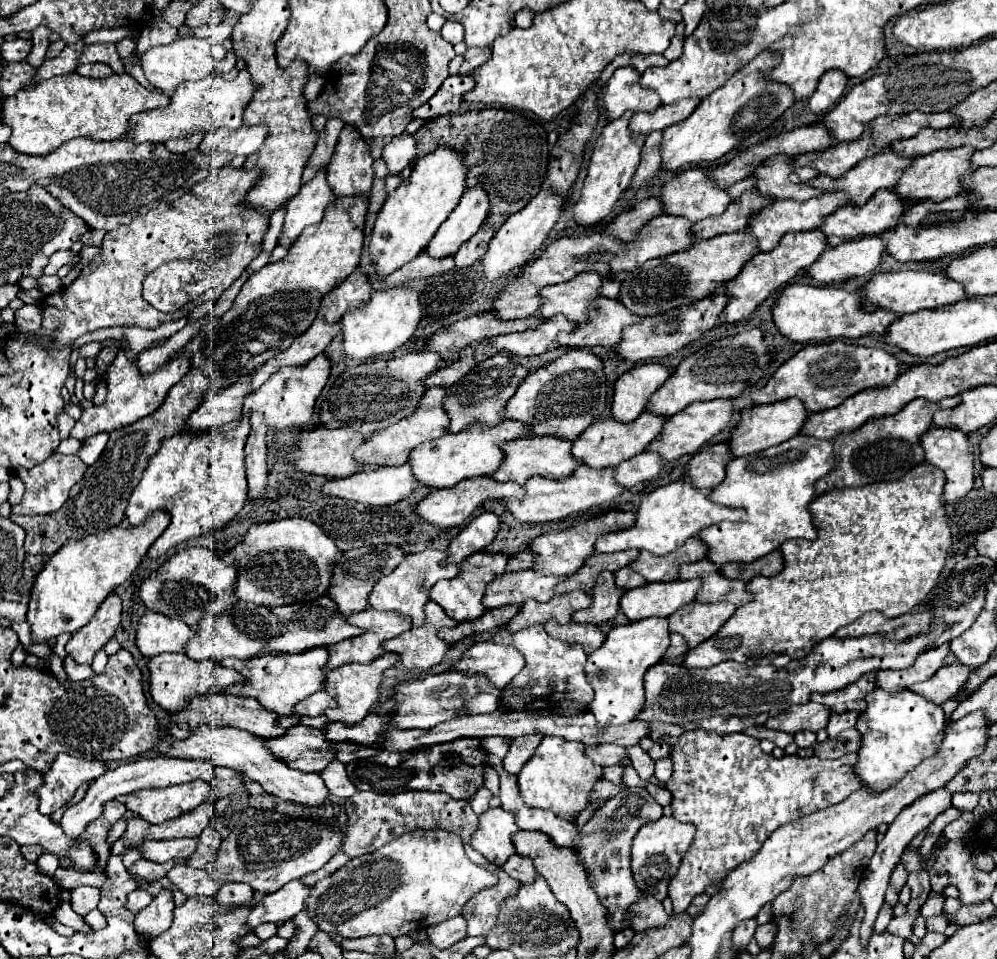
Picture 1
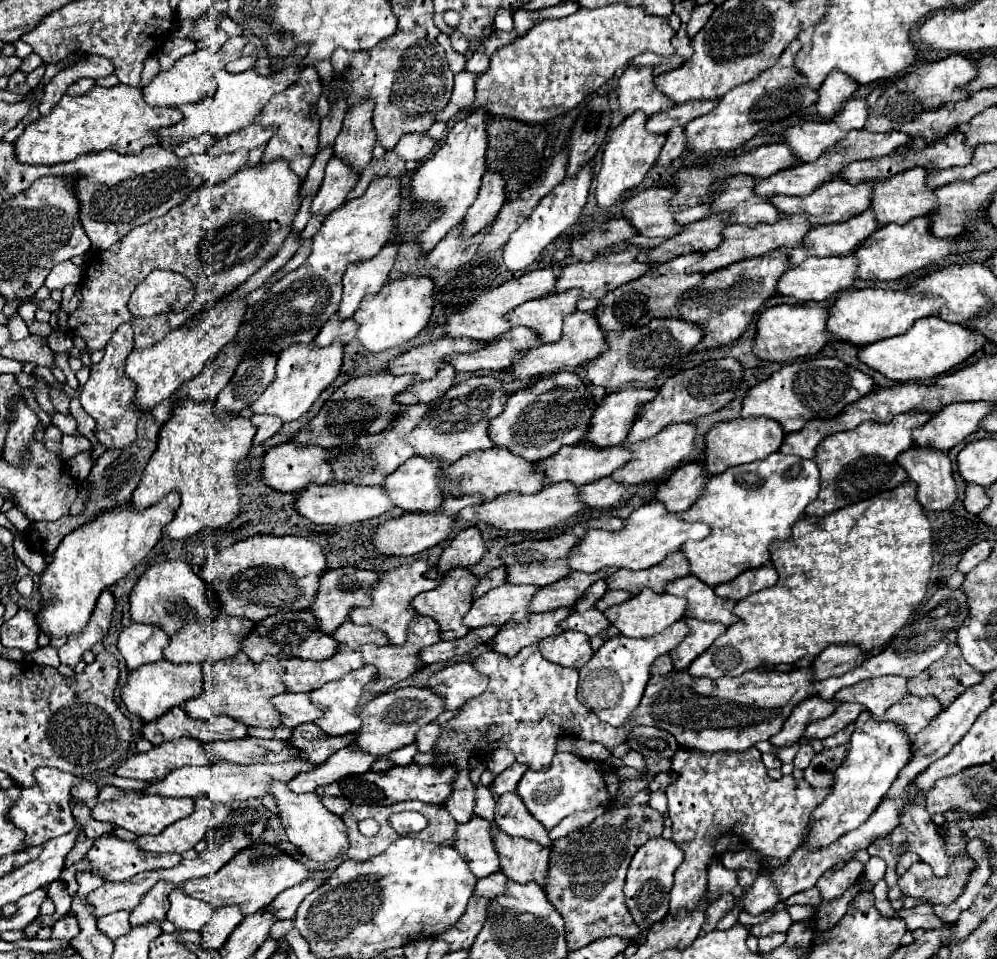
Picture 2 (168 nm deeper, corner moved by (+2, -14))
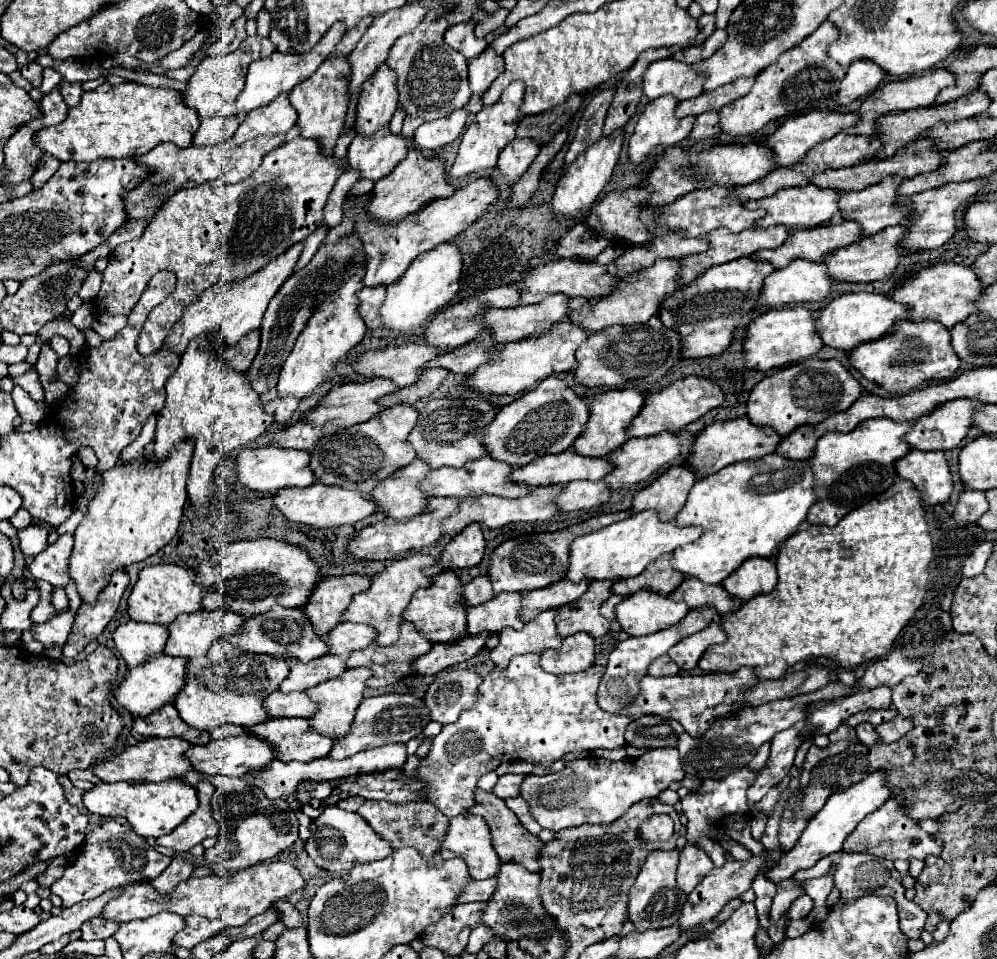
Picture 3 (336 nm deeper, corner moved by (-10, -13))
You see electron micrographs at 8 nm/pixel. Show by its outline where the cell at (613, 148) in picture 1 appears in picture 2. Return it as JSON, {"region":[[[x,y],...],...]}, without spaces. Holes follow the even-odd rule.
{"region":[[[634,112],[620,126],[616,126],[612,130],[612,136],[606,142],[606,148],[604,148],[604,154],[602,154],[600,172],[596,176],[596,202],[598,202],[600,212],[606,212],[628,190],[636,188],[644,180],[644,176],[652,168],[652,164],[656,162],[656,156],[660,154],[660,150],[664,146],[666,134],[650,134],[650,132],[646,132],[646,128],[644,128],[646,120],[648,118],[644,116],[644,112]]]}

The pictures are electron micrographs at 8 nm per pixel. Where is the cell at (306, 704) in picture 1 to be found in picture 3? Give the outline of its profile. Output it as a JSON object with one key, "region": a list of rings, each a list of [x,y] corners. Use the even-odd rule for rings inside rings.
{"region":[[[274,691],[264,699],[264,709],[270,717],[302,717],[310,719],[316,713],[316,705],[310,701],[310,697],[302,691],[294,693],[282,693]]]}

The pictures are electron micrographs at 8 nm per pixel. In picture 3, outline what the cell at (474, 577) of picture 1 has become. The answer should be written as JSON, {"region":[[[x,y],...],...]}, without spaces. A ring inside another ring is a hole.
{"region":[[[440,571],[432,579],[432,587],[424,587],[412,595],[412,603],[404,609],[404,621],[410,621],[430,643],[452,643],[466,631],[466,607],[460,603],[462,583],[454,571]]]}

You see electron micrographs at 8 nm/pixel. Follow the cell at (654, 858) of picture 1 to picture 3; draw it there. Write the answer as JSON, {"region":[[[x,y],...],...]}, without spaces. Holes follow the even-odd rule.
{"region":[[[652,851],[648,859],[644,861],[644,867],[640,869],[640,875],[636,877],[636,883],[632,885],[632,891],[628,895],[628,917],[634,923],[636,931],[648,931],[648,929],[660,929],[670,927],[678,921],[682,905],[686,903],[684,891],[676,885],[676,869],[678,869],[678,851]]]}

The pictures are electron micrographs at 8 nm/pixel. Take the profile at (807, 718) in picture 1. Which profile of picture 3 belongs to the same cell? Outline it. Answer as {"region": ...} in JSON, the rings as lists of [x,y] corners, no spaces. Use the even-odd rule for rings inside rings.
{"region":[[[894,705],[888,707],[888,709],[870,709],[870,711],[860,711],[860,713],[852,715],[852,717],[848,717],[846,725],[856,727],[856,725],[860,725],[860,723],[872,723],[872,725],[876,727],[876,725],[880,725],[880,723],[884,723],[884,721],[894,719],[896,715],[898,715],[898,711],[896,711]]]}

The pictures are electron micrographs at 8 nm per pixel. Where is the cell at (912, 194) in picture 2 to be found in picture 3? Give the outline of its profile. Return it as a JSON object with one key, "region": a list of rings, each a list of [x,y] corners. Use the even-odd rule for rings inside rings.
{"region":[[[888,177],[864,191],[850,191],[850,193],[842,193],[840,195],[840,211],[844,211],[844,219],[846,221],[856,221],[862,227],[862,235],[870,237],[876,235],[878,231],[882,231],[888,225],[900,225],[908,219],[908,209],[902,205],[896,205],[894,201],[898,199],[896,189],[900,185],[900,177]]]}

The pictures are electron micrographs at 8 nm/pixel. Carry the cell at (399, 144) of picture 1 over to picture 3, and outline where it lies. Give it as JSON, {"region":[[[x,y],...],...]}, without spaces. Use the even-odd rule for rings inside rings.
{"region":[[[460,109],[452,115],[448,115],[448,119],[438,119],[436,123],[420,125],[414,133],[414,139],[416,139],[418,147],[422,147],[422,149],[444,147],[462,133],[466,121],[468,121],[468,111]]]}

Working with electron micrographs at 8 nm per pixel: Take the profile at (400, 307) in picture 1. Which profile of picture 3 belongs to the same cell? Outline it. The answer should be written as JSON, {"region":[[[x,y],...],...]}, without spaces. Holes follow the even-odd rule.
{"region":[[[440,243],[440,247],[434,247],[424,255],[418,255],[406,269],[406,273],[396,283],[386,287],[386,301],[380,307],[382,325],[392,329],[394,333],[406,333],[408,329],[418,327],[430,315],[446,307],[446,303],[456,295],[460,287],[460,275],[462,253],[456,243]]]}

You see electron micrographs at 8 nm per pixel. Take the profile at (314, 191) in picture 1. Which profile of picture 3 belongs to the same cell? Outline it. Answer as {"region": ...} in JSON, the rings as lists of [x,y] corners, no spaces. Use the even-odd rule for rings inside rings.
{"region":[[[388,127],[368,135],[368,139],[354,137],[348,149],[348,161],[352,169],[360,169],[364,179],[378,181],[386,177],[408,153],[408,139],[398,133],[394,135]]]}

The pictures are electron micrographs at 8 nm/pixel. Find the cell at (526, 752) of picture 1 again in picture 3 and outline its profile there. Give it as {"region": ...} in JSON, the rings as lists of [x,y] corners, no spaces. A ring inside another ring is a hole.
{"region":[[[508,773],[508,775],[502,775],[500,779],[498,779],[498,783],[494,785],[494,795],[498,795],[500,799],[510,799],[510,797],[516,797],[516,795],[520,795],[520,783],[522,783],[522,779],[524,779],[524,775],[512,775],[512,773]]]}

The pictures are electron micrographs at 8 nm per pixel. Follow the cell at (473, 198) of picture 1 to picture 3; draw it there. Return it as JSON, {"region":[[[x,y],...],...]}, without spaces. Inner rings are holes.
{"region":[[[514,139],[500,153],[498,167],[506,175],[508,181],[516,183],[522,177],[522,173],[530,167],[530,163],[538,155],[538,151],[540,151],[540,147],[536,147],[536,143],[532,143],[532,139]]]}

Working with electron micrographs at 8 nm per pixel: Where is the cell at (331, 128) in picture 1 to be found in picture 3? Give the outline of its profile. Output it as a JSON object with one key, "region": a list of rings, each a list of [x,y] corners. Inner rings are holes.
{"region":[[[416,1],[416,3],[412,3],[412,5],[406,3],[404,7],[400,7],[400,9],[392,9],[392,11],[384,13],[384,15],[380,15],[378,19],[374,19],[374,23],[368,27],[368,31],[364,33],[364,37],[362,37],[360,43],[356,45],[356,49],[348,55],[348,59],[350,59],[350,63],[352,63],[350,93],[362,89],[362,85],[364,85],[366,79],[376,71],[376,67],[378,67],[382,61],[386,61],[392,43],[394,43],[398,37],[402,37],[404,33],[410,33],[412,29],[416,29],[418,23],[424,19],[424,15],[426,15],[426,7],[424,7],[424,3],[422,3],[422,1]]]}

